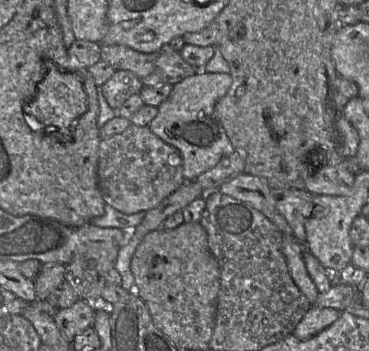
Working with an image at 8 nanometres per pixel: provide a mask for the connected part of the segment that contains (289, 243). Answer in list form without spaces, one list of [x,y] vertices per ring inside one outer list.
[[[293,234],[282,235],[282,252],[291,276],[310,303],[315,305],[320,292],[307,271],[302,244]]]

